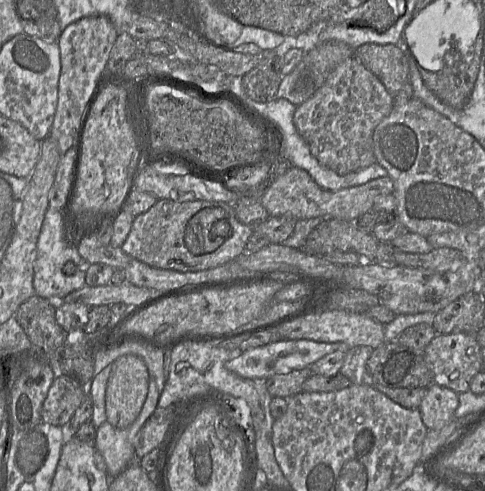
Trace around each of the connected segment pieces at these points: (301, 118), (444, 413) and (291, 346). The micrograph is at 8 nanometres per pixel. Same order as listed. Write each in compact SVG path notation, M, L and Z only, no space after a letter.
M355 56L341 62L327 77L324 84L307 101L297 106L294 124L310 147L312 155L322 164L338 174L348 174L376 163L373 152L372 134L375 127L390 114L394 95Z
M435 383L426 388L418 410L428 430L441 429L454 418L459 405L459 395Z
M281 339L277 342L238 352L236 356L226 362L226 368L243 378L267 379L277 374L311 367L317 360L336 350L346 350L346 347L341 343L317 342L308 339Z

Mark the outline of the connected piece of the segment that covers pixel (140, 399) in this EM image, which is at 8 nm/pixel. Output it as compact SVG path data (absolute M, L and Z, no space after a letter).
M123 355L112 365L105 397L106 420L124 429L138 417L146 400L149 373L136 355Z

